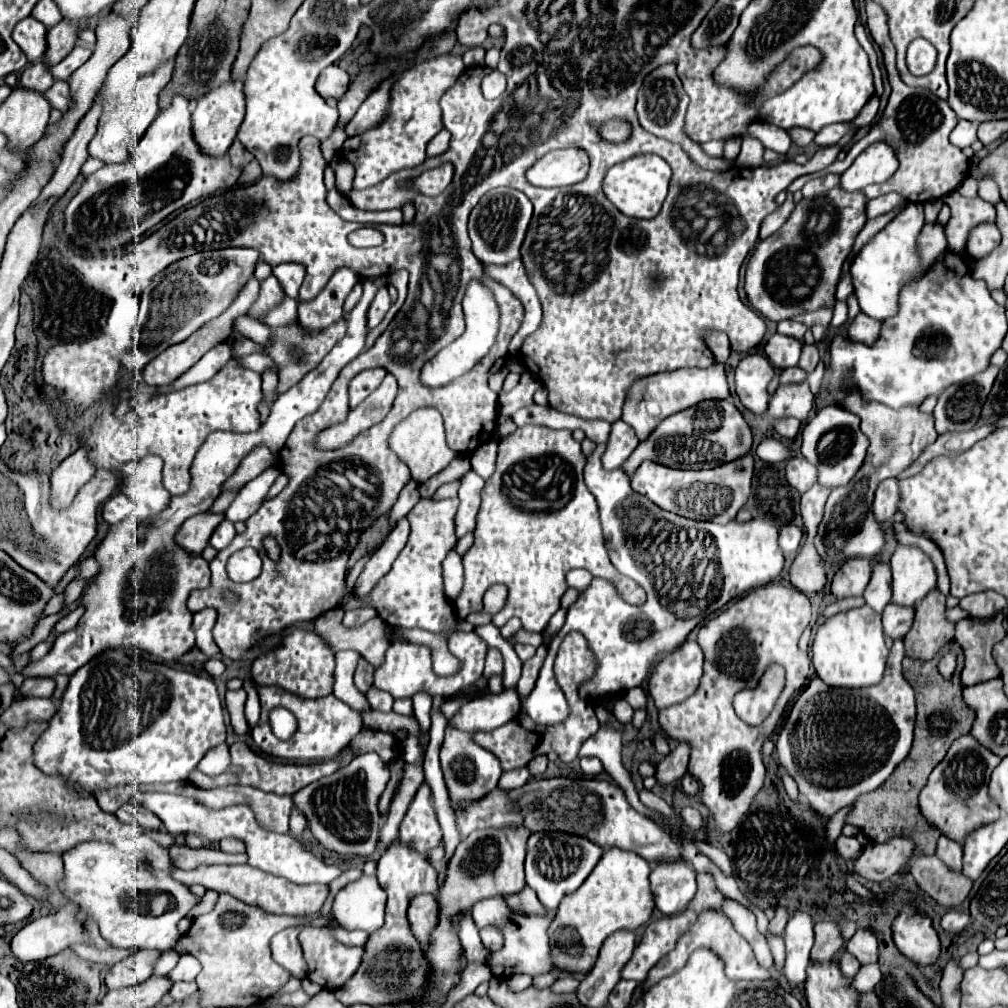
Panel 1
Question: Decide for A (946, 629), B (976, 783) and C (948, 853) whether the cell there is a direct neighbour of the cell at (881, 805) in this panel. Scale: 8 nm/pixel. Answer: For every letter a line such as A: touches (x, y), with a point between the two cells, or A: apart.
A: touches (919, 659)
B: touches (927, 781)
C: touches (937, 843)

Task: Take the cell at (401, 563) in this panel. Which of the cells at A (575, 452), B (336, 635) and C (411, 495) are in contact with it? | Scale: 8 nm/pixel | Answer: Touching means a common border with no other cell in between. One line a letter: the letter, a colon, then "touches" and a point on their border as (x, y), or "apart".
A: touches (455, 611)
B: touches (382, 620)
C: touches (414, 506)

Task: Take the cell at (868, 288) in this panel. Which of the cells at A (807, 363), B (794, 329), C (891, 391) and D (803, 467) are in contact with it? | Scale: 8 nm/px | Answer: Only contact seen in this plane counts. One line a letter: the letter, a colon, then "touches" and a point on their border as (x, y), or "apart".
A: apart
B: apart
C: touches (899, 297)
D: apart

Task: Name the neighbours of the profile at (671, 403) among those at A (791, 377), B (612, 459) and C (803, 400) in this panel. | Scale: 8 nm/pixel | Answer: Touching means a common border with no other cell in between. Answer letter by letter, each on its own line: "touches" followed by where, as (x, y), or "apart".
A: apart
B: touches (632, 427)
C: apart

